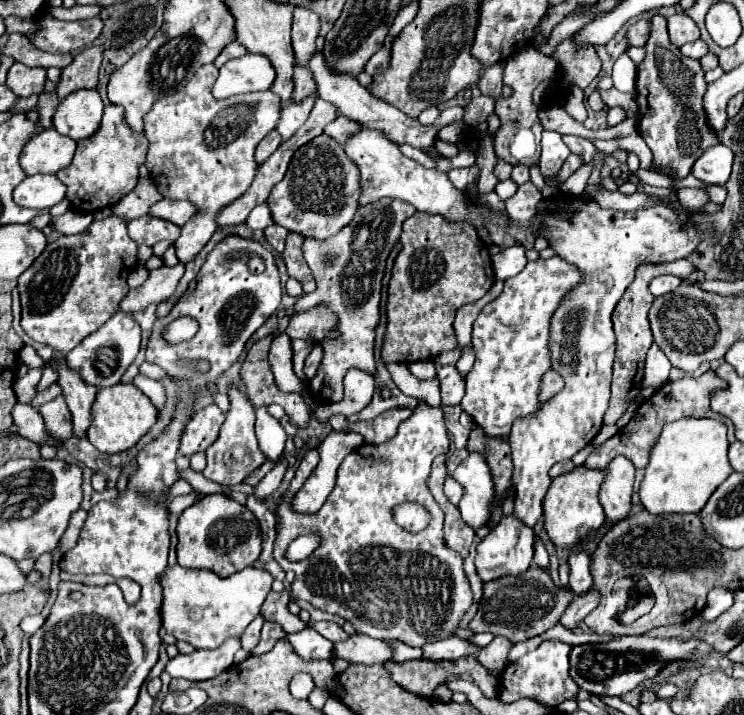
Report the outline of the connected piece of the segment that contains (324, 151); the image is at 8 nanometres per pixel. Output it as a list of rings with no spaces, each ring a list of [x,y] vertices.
[[[323,133],[297,149],[283,181],[273,187],[267,199],[271,219],[289,231],[303,233],[305,237],[327,239],[347,225],[359,209],[359,179],[359,167],[345,155],[343,145]]]

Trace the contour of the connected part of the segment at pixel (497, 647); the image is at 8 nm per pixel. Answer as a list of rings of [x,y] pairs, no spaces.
[[[495,637],[485,649],[479,651],[477,661],[489,671],[493,671],[495,667],[505,667],[505,659],[507,659],[511,647],[513,647],[513,643],[507,637]]]

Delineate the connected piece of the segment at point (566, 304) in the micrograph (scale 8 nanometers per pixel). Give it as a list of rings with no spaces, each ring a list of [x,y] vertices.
[[[557,193],[549,199],[549,205],[541,207],[533,221],[533,235],[545,235],[549,247],[559,255],[563,261],[575,265],[581,271],[581,281],[567,291],[561,299],[561,305],[555,309],[551,317],[549,329],[549,355],[551,367],[563,377],[565,387],[555,397],[551,397],[545,405],[541,405],[535,413],[517,419],[511,427],[509,445],[513,451],[513,487],[515,487],[515,517],[533,527],[543,515],[543,497],[551,485],[549,469],[557,461],[571,459],[583,447],[587,447],[593,437],[599,433],[603,425],[603,415],[609,403],[609,383],[611,383],[611,365],[615,353],[615,333],[611,327],[611,313],[617,301],[623,297],[625,289],[631,285],[635,277],[635,269],[643,263],[671,263],[677,259],[687,257],[695,251],[699,237],[695,229],[689,225],[679,225],[677,215],[669,207],[653,207],[643,211],[615,211],[603,209],[599,203],[583,197],[583,195],[569,195]]]

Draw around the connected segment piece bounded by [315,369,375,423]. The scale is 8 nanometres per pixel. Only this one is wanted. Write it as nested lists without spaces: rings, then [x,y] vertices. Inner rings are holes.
[[[347,371],[345,375],[345,397],[339,403],[321,405],[315,411],[319,423],[327,423],[333,415],[355,415],[371,403],[375,391],[375,379],[363,371]]]

